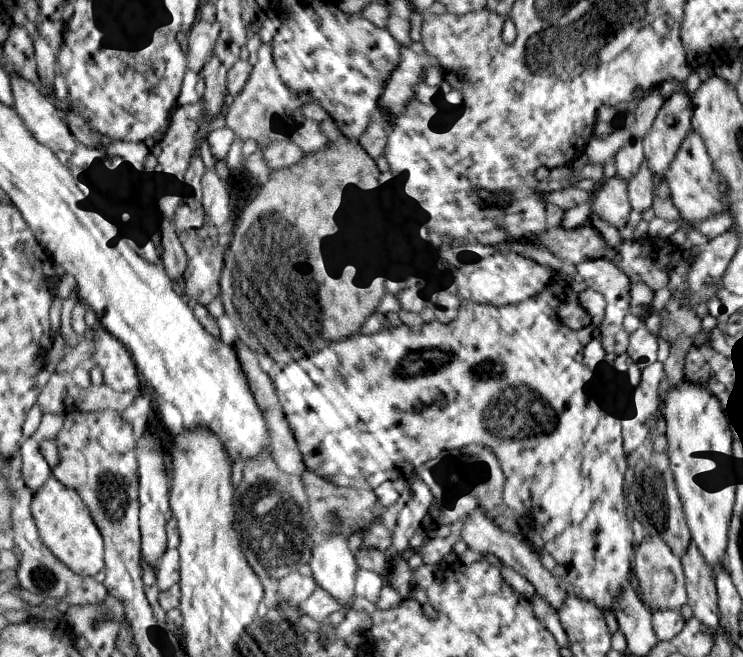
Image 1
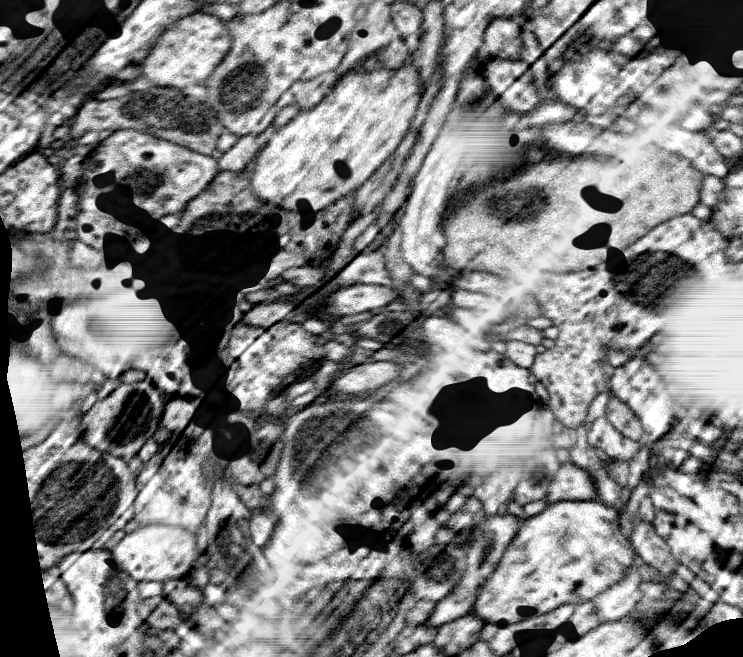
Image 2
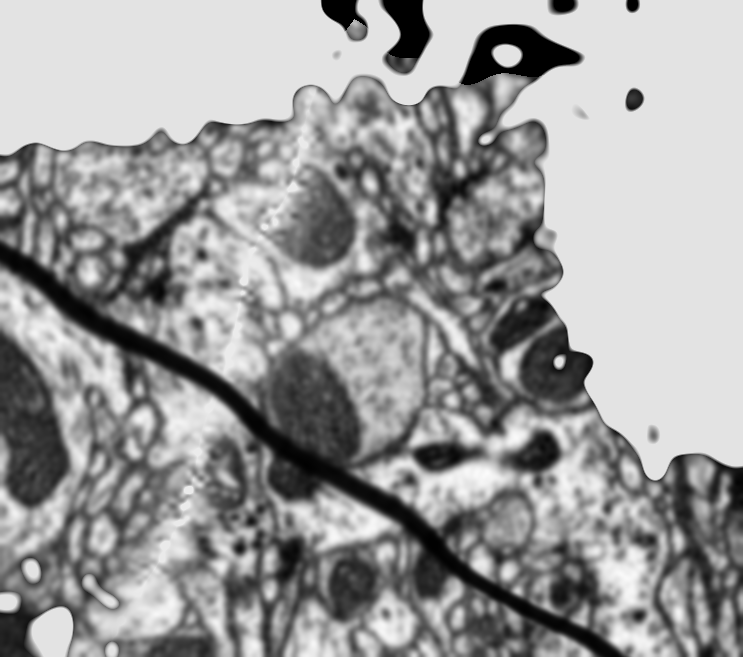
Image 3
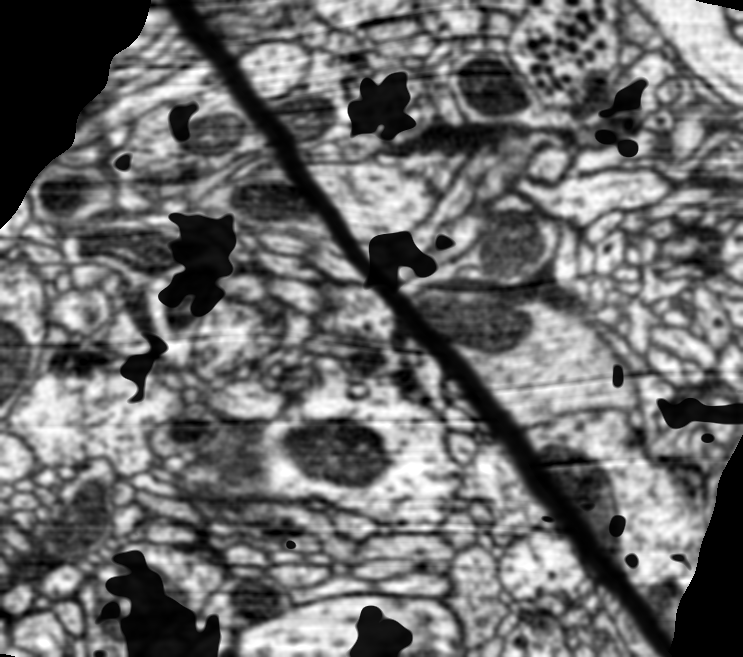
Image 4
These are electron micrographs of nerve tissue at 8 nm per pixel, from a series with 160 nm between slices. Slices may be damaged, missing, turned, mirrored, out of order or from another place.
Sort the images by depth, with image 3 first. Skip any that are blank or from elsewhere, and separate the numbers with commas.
3, 1, 4, 2

